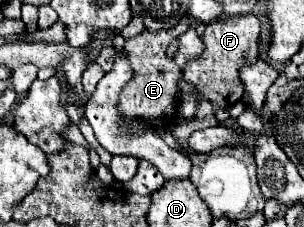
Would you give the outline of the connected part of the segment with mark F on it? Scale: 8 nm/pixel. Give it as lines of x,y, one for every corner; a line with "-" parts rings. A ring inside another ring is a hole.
233,16
233,18
219,18
205,28
205,52
199,60
193,60
185,66
183,78
193,84
205,100
211,102
213,110
229,108
231,104
237,104
243,96
243,84
239,78
239,72
245,64
257,62
257,40
261,22
255,16
255,28
253,28
253,16

